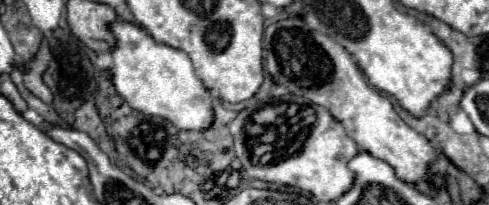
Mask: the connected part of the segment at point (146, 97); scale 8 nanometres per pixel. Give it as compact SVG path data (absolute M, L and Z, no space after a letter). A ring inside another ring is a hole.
M126 22L112 24L118 48L112 52L112 82L116 92L138 112L160 116L178 130L208 130L214 124L212 92L196 76L186 52L156 42L142 28Z

